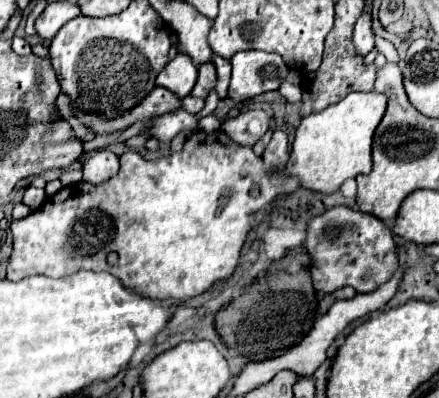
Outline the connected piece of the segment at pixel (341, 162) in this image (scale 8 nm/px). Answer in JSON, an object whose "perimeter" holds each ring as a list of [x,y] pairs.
{"perimeter":[[[352,92],[338,104],[306,116],[296,130],[284,174],[298,178],[302,188],[322,194],[334,194],[348,178],[370,174],[372,136],[384,116],[386,102],[386,96],[380,92]]]}

